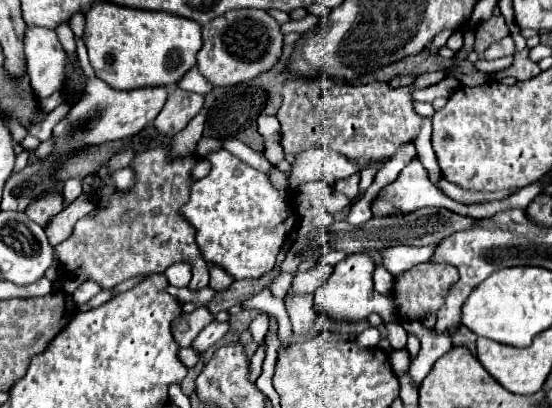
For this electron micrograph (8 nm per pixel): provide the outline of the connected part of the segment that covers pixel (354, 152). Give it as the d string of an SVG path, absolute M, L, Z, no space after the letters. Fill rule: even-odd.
M457 63L432 73L416 75L412 85L398 89L390 87L388 83L342 85L330 79L310 81L302 77L286 81L282 87L284 103L278 111L284 133L282 149L284 153L298 155L298 151L306 151L310 147L328 147L354 161L358 173L366 167L382 169L402 145L412 143L420 133L424 117L414 111L412 93L442 81L456 68Z

